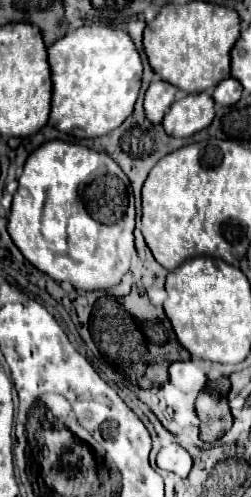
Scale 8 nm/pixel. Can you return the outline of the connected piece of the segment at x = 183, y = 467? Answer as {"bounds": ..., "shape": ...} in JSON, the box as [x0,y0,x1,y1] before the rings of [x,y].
{"bounds":[157,444,193,478],"shape":[[[169,444],[165,448],[161,448],[161,452],[157,454],[157,466],[169,472],[179,474],[181,478],[185,478],[191,472],[193,466],[193,458],[189,456],[189,452],[179,446],[179,444]]]}

